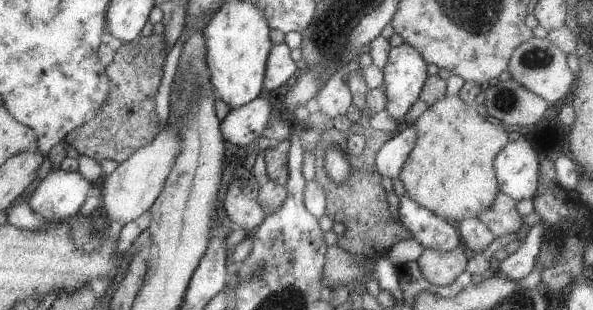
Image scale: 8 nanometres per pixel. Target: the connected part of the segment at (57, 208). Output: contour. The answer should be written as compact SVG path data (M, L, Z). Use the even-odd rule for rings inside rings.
M67 169L47 170L43 172L35 181L32 188L28 191L30 196L26 200L26 205L30 206L30 210L43 220L64 220L70 218L79 212L80 206L84 204L84 200L88 195L92 194L96 186L86 180L80 173L69 171Z

